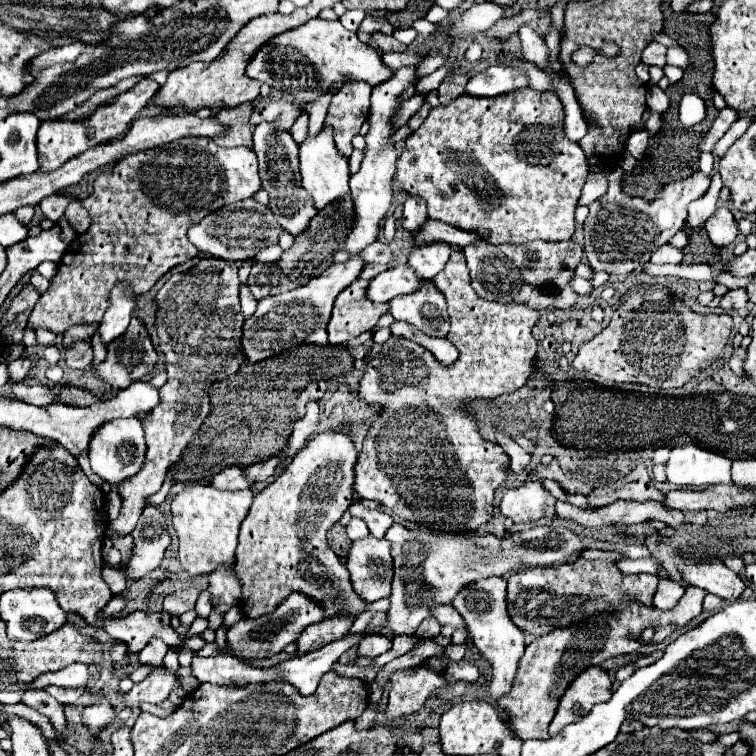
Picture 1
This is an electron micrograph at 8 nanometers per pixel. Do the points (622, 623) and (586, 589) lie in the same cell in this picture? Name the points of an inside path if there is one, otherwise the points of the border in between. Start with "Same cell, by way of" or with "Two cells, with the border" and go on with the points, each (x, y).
Two cells, with the border (552, 632), (578, 624), (590, 617), (614, 615), (620, 609), (625, 609), (626, 605), (631, 605), (632, 603), (654, 607)

